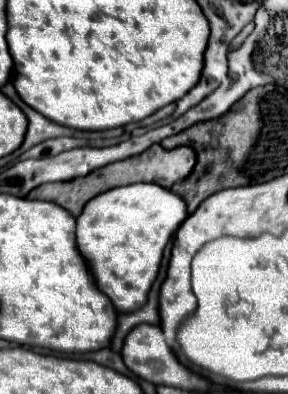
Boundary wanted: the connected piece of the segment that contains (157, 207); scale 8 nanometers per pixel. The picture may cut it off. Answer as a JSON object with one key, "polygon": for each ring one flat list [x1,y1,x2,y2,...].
{"polygon":[[156,184,118,186,86,202,82,214,76,218,76,248,94,284,110,298,118,314,134,312,146,304,148,290,158,274,162,250,184,218,184,200]]}

